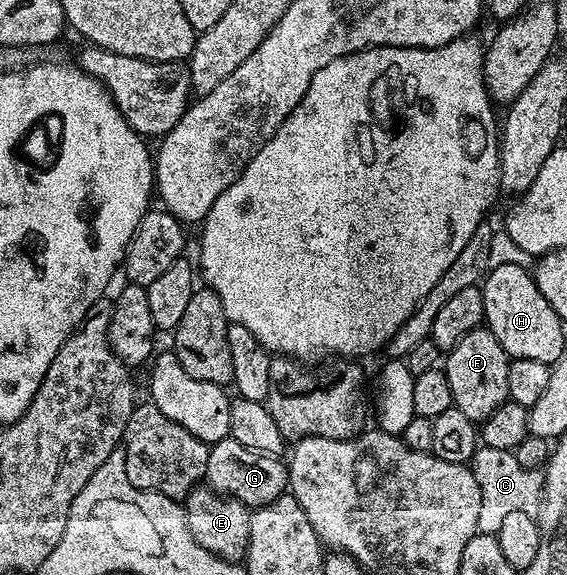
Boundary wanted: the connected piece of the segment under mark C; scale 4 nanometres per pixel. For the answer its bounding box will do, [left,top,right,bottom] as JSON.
[469,445,543,534]

